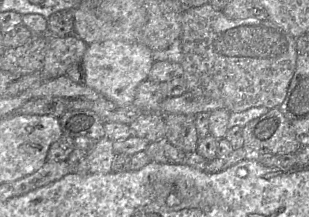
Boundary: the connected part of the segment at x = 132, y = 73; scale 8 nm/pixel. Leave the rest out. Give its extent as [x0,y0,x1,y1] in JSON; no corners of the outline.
[82,40,153,106]

